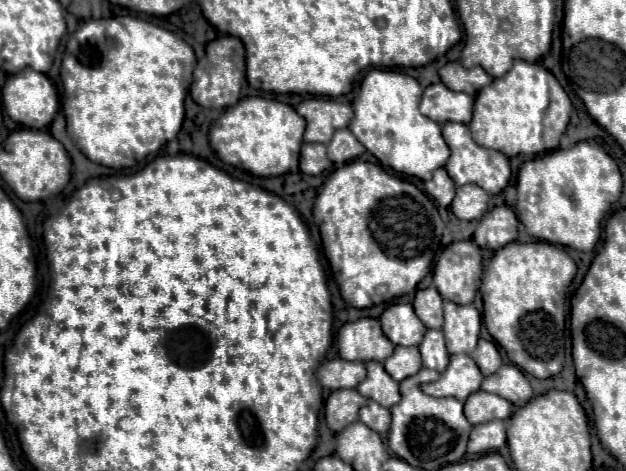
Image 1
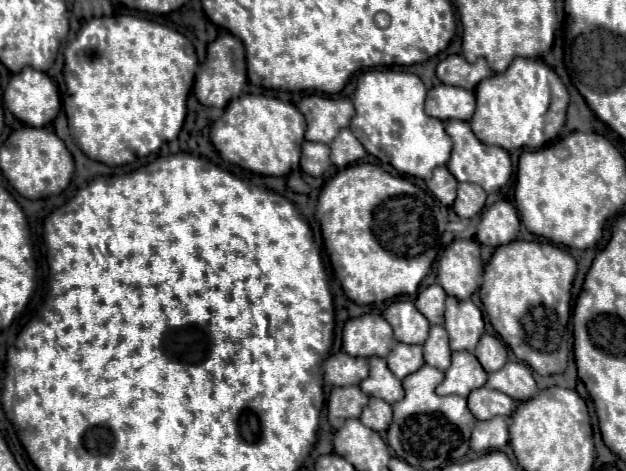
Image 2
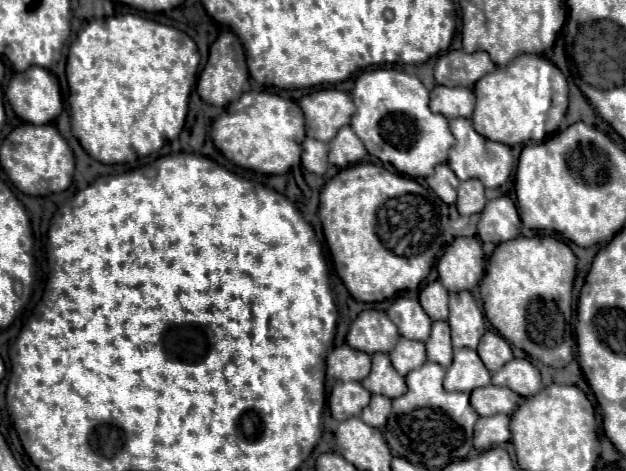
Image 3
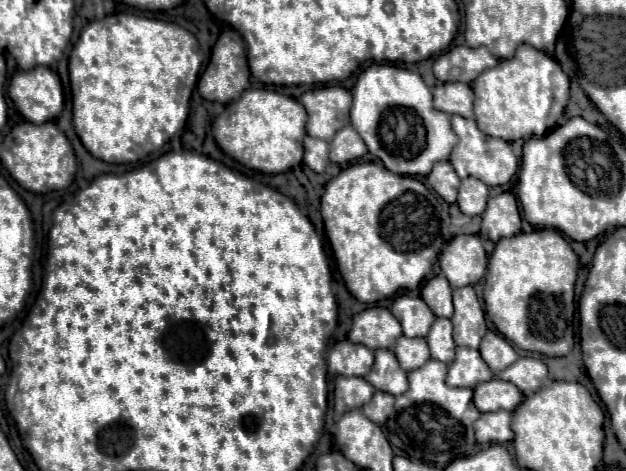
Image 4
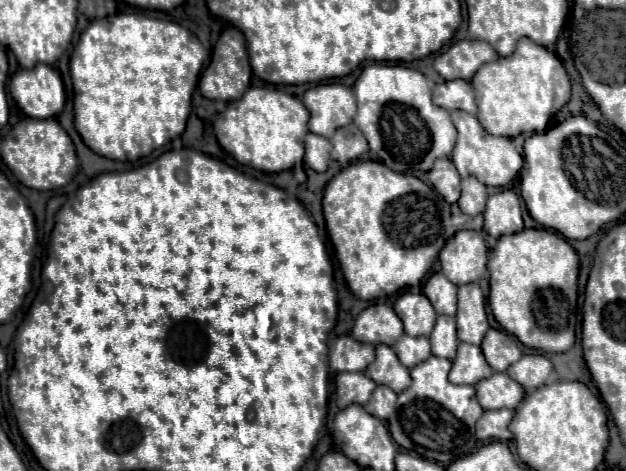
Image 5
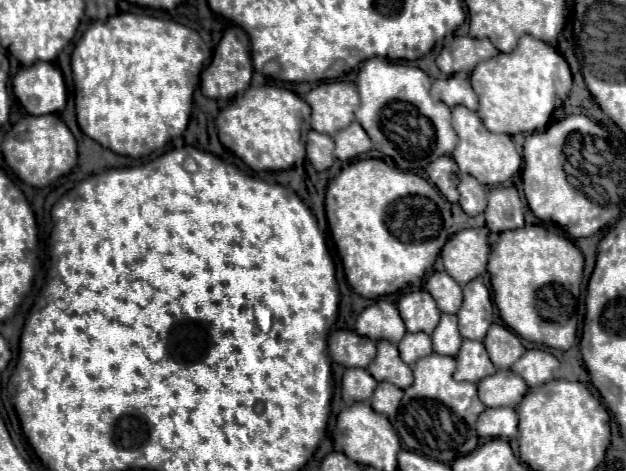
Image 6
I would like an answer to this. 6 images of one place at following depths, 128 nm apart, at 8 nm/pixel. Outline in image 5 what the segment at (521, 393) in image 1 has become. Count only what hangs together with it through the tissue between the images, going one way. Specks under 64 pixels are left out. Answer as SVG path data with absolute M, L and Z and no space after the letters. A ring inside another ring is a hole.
M526 354L506 370L524 390L536 390L552 374L552 362L542 354Z

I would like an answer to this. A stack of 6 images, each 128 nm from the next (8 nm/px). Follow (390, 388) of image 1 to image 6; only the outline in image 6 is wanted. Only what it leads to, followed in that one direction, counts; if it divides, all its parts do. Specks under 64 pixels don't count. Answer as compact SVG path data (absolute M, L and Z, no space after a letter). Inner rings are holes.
M388 340L376 342L378 354L368 366L368 372L378 380L378 382L390 382L398 388L408 388L412 384L412 370L408 364L398 354L398 348L394 344L388 344Z

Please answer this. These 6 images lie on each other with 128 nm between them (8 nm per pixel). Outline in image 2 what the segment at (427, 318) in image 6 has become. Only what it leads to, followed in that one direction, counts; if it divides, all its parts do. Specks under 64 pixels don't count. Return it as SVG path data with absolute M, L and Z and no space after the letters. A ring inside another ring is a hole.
M392 302L384 318L394 328L394 338L404 344L424 344L428 338L428 320L416 310L412 302Z

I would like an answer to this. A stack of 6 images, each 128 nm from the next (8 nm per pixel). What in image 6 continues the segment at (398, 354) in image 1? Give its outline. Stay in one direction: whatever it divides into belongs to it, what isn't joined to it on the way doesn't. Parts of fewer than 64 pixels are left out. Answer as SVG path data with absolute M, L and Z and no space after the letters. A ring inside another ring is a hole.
M416 332L416 334L406 334L400 344L398 344L398 350L400 350L400 358L412 366L416 364L416 360L432 354L432 340L428 334L424 332Z

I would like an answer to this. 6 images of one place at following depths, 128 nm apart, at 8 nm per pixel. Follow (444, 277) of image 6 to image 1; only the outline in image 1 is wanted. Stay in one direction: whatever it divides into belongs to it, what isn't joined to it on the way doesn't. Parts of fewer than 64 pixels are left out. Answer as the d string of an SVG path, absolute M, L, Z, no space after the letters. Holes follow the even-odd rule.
M434 286L426 290L418 290L412 302L416 316L424 322L426 328L442 328L442 298Z

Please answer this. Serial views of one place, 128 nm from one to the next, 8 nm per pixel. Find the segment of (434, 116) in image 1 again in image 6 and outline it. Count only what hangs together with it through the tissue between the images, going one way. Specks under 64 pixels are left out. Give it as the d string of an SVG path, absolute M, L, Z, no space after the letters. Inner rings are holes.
M450 76L446 80L434 80L432 96L446 106L466 106L470 110L478 110L478 96L474 94L470 80L464 76Z

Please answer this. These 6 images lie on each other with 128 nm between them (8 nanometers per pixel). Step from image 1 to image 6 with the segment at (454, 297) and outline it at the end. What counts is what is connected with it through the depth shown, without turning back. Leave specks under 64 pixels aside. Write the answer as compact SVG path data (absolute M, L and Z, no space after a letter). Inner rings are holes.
M468 228L456 232L448 244L444 244L440 256L444 270L464 286L468 280L474 280L486 272L488 262L488 230L486 228Z

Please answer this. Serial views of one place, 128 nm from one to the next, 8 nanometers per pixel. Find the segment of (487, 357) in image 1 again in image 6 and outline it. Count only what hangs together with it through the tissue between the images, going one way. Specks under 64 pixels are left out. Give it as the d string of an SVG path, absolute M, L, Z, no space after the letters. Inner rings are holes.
M502 324L490 326L484 346L496 368L510 368L524 354L524 346L520 344L518 336Z

